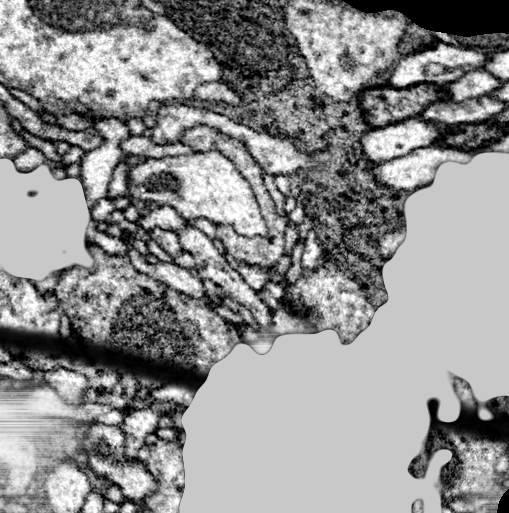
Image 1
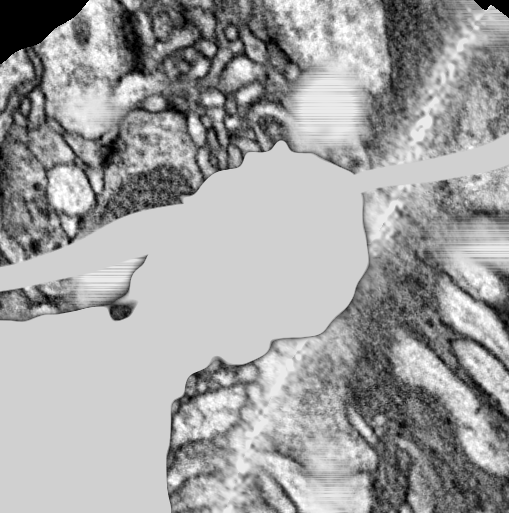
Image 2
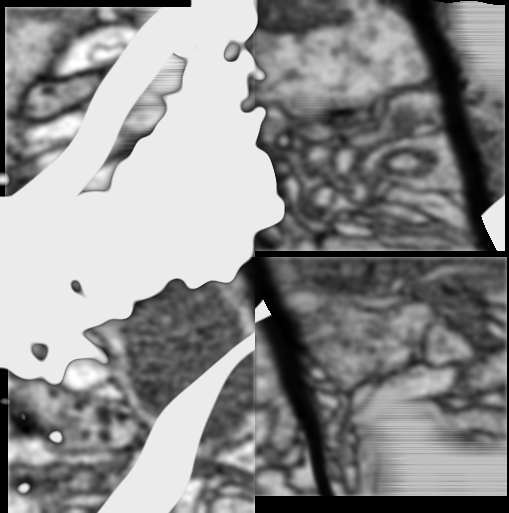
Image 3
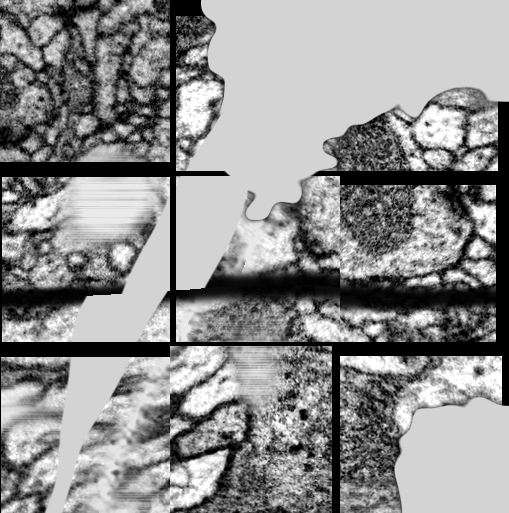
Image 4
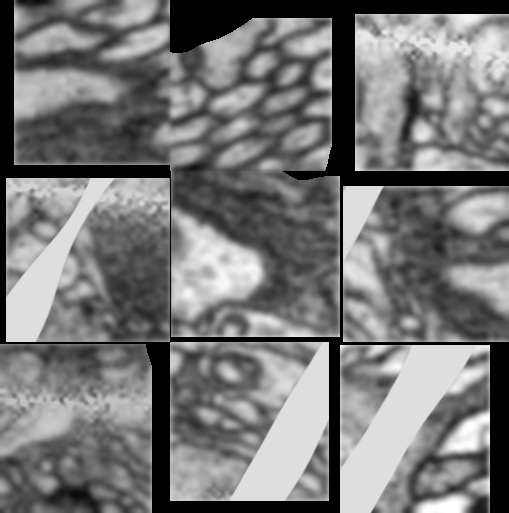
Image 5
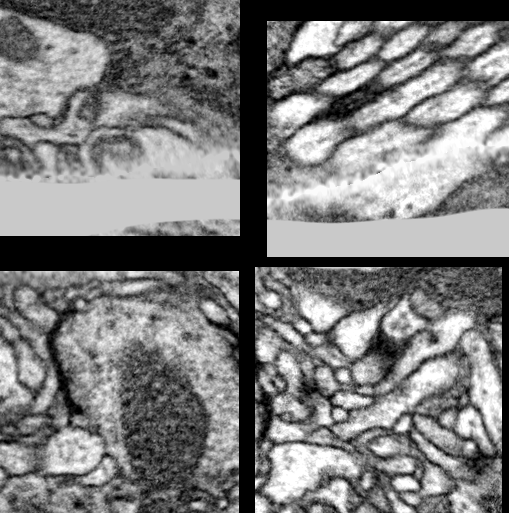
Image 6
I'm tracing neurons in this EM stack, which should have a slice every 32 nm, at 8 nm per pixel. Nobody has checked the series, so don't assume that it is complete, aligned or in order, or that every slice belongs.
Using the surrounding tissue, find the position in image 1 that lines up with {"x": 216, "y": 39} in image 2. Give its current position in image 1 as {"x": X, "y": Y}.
{"x": 54, "y": 163}

